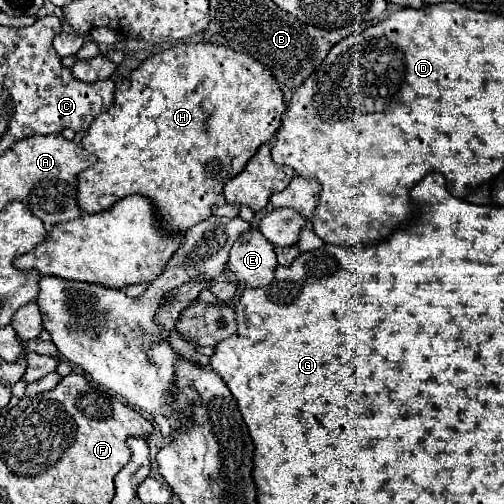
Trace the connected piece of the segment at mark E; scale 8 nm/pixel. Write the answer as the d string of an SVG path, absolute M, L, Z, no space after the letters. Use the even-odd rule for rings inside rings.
M250 229L232 245L226 267L246 287L264 287L274 279L278 267L274 245L258 229Z

